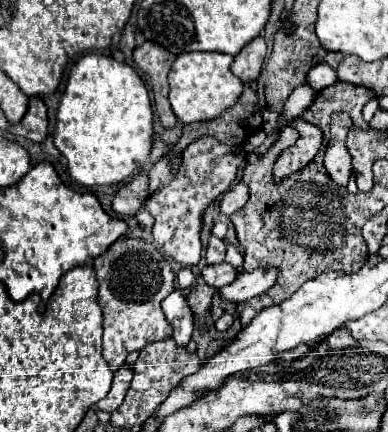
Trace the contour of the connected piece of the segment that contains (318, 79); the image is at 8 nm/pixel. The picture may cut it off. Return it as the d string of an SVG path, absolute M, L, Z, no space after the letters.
M325 62L323 64L317 64L311 72L309 72L309 86L313 90L321 90L321 88L327 88L331 84L335 84L339 78L335 74L335 70L331 66L327 66Z

